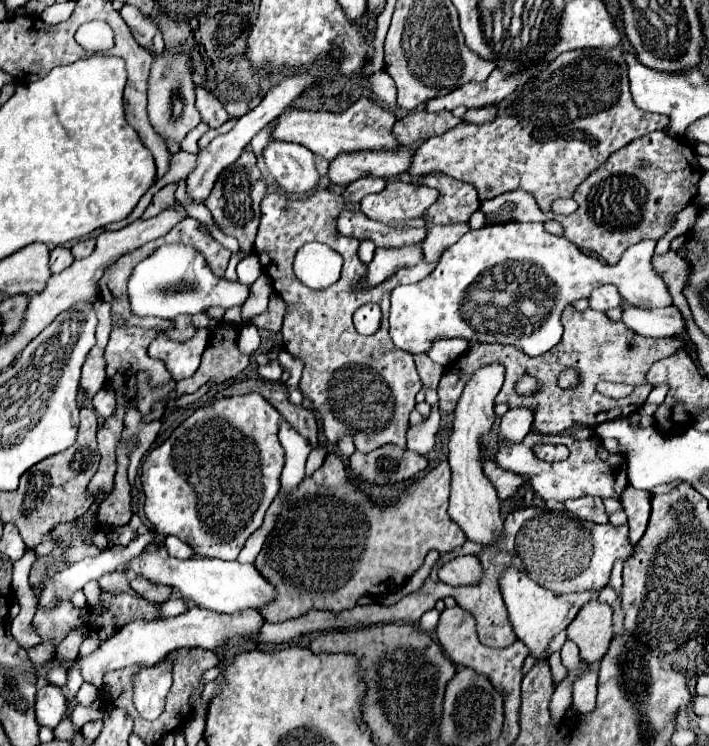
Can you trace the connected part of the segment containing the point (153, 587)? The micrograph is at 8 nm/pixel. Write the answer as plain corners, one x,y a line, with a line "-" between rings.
136,576
134,580
130,580
130,586
134,588
134,592
138,596
146,598
148,602
156,602
156,604
168,600
170,594
172,594
172,588
170,586
164,586
164,584
158,586
158,584
154,584
154,582
150,582
150,580
142,578
142,576

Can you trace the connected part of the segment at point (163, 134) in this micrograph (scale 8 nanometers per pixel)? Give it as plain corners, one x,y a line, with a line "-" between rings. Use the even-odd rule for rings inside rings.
168,50
154,60
152,66
152,74
150,74
150,88
148,88
148,118
150,124
154,128
154,132
162,138
162,140
172,140
176,144
180,144
184,140
184,136
200,124
200,112
194,108
194,82
192,82
192,66
190,66
190,58
188,56
180,56
180,54
170,54
-
166,68
172,68
166,76
-
180,100
184,104
184,110
180,114
178,120
172,120
172,106
174,102

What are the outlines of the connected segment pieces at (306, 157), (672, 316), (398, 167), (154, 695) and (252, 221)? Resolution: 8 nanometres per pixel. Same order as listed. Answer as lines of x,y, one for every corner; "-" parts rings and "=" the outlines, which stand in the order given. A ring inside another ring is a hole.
270,140
264,150
264,162
286,194
310,194
316,190
320,174
314,160
314,152
300,144
=
678,306
666,308
626,308
622,322
636,334
652,338
672,338
686,334
686,320
=
404,146
398,152
350,152
336,156
328,166
328,178
334,186
348,186
358,178
388,178
398,176
408,170
412,152
418,146
406,150
=
160,662
158,666
144,668
134,678
134,706
142,718
156,720
164,712
166,696
172,686
168,678
170,672
170,662
=
248,146
240,154
240,158
234,164
230,164
222,172
222,176
218,176
210,196
204,200
204,206
210,210
214,224
224,234
234,236
240,242
240,254
242,256
248,256
252,252
258,222
260,222
260,200
264,198
264,194
266,194
266,184
260,176
258,166
256,166
256,156

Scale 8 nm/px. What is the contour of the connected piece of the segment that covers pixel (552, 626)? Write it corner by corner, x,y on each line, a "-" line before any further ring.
508,568
504,572
504,576
500,578
500,590
504,596
504,602
508,606
508,614
510,614
510,622
514,626
514,632
518,636
518,640
522,640
530,654
534,656
536,662
546,662
548,660
548,646
552,642
552,638
566,630
570,626
570,622
578,616
580,608
590,602
594,596
597,596
596,591
578,592
578,594
554,594
542,586
538,586
536,582
532,582
526,574

